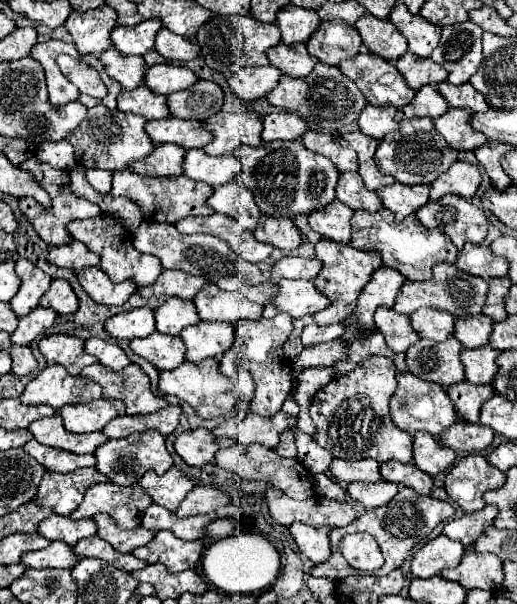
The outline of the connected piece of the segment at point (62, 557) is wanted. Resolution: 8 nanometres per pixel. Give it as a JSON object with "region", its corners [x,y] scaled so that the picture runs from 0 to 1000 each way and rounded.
{"region":[[[116,896],[97,899],[81,912],[46,916],[43,925],[39,925],[39,932],[46,932],[50,939],[62,939],[62,942],[93,942],[93,939],[139,942],[151,929],[155,929],[155,922],[139,916],[135,902],[120,902]]]}

